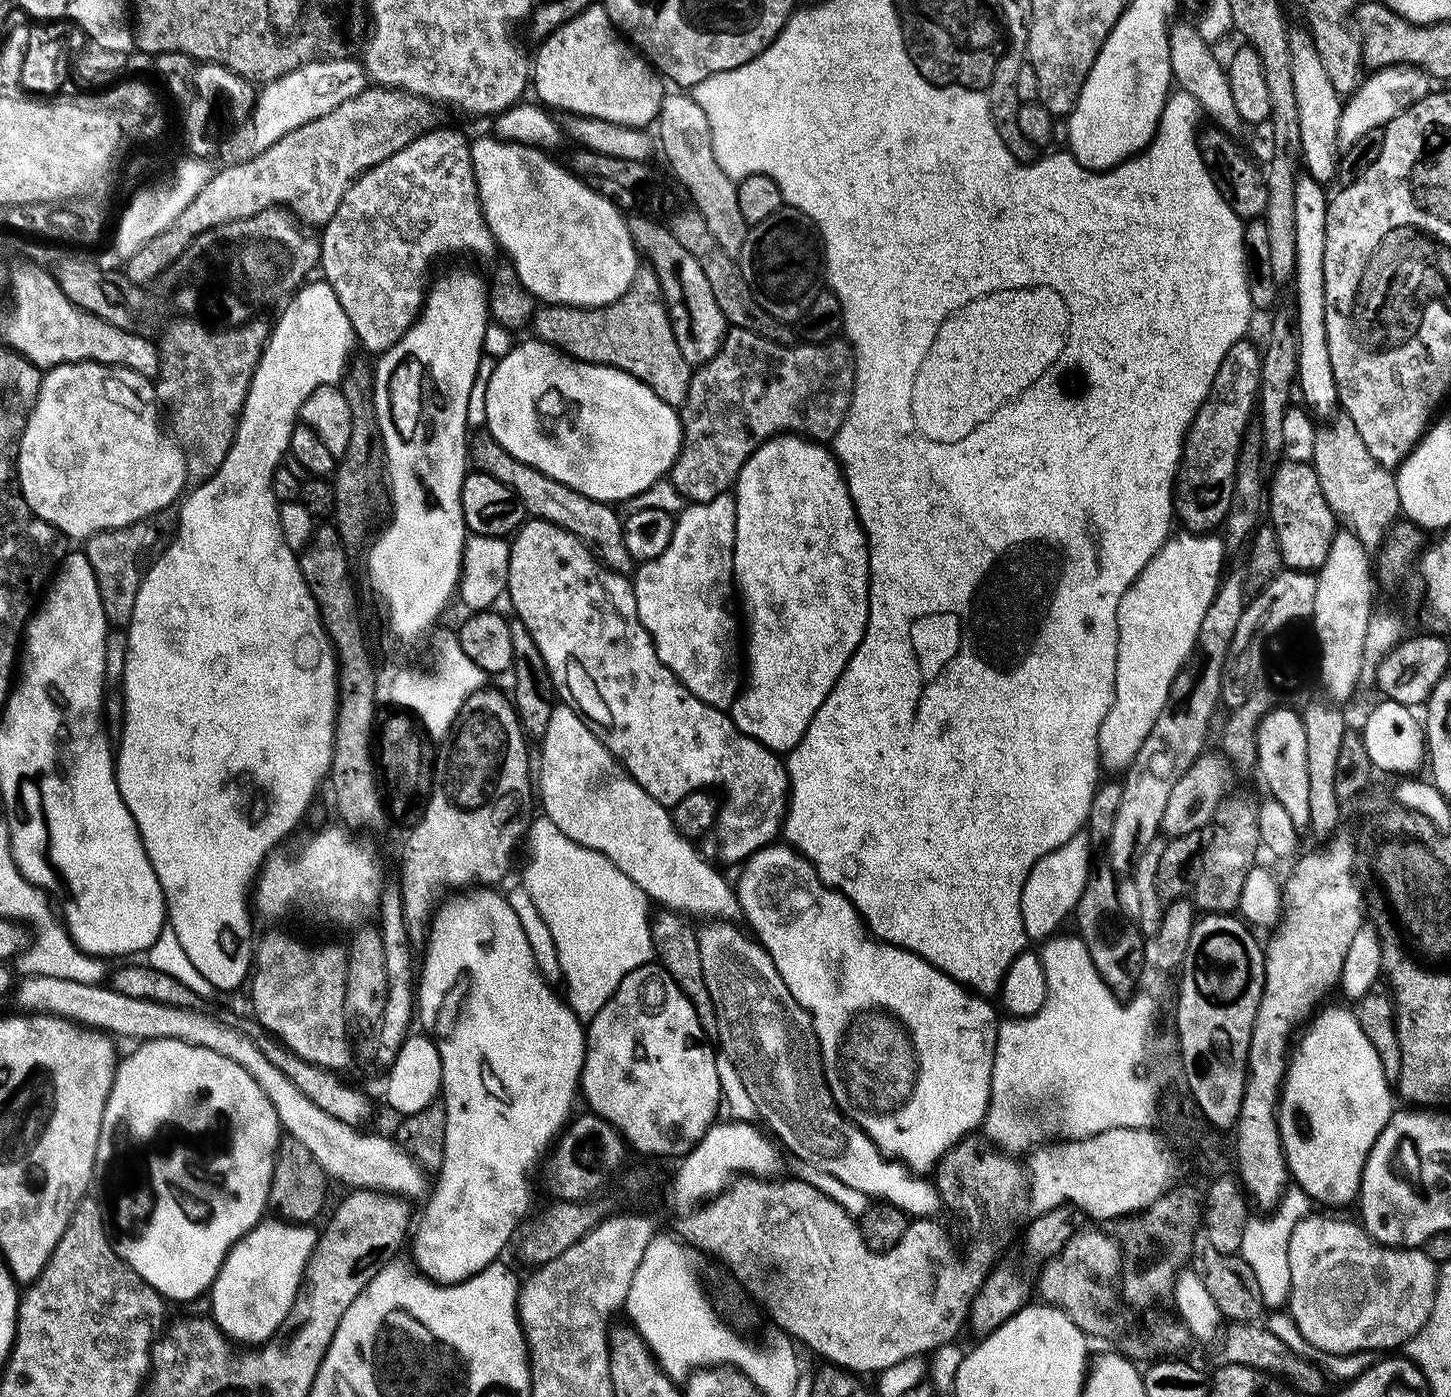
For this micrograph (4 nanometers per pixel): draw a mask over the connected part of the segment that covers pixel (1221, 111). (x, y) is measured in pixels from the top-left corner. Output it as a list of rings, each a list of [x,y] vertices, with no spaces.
[[[1184,22],[1169,29],[1170,64],[1172,79],[1178,85],[1179,91],[1190,93],[1200,104],[1200,111],[1209,121],[1215,122],[1224,132],[1234,134],[1242,124],[1238,114],[1237,93],[1230,86],[1225,65],[1218,62],[1210,50],[1209,41],[1200,36],[1200,31],[1195,25]]]

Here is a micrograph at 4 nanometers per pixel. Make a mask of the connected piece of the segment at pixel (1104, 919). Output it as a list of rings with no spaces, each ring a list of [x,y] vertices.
[[[1103,867],[1097,870],[1096,876],[1095,872],[1089,875],[1088,883],[1076,899],[1075,931],[1086,950],[1090,950],[1090,958],[1100,977],[1108,983],[1113,992],[1124,994],[1131,986],[1136,971],[1142,968],[1142,936],[1135,923],[1128,924],[1123,910],[1120,909],[1122,896],[1118,890],[1116,893],[1117,877],[1111,867]]]

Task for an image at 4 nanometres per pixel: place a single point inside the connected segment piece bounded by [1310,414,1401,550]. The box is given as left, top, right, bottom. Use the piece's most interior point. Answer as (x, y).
(1363, 495)

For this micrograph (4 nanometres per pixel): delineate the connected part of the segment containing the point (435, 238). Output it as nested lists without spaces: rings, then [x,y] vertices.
[[[437,126],[430,132],[425,132],[417,140],[411,140],[402,150],[398,150],[390,158],[378,162],[373,168],[368,168],[352,185],[350,185],[344,196],[340,199],[340,205],[336,212],[323,225],[320,236],[320,263],[324,268],[323,279],[333,288],[334,294],[349,319],[353,334],[358,341],[359,347],[364,347],[368,352],[384,352],[392,348],[404,335],[409,335],[410,329],[415,325],[420,309],[424,306],[426,289],[430,284],[430,276],[427,276],[428,267],[435,262],[439,256],[447,252],[480,252],[487,244],[493,243],[492,231],[484,222],[484,214],[480,211],[480,199],[476,194],[476,175],[472,173],[472,149],[470,140],[467,140],[460,132],[452,128]]]

